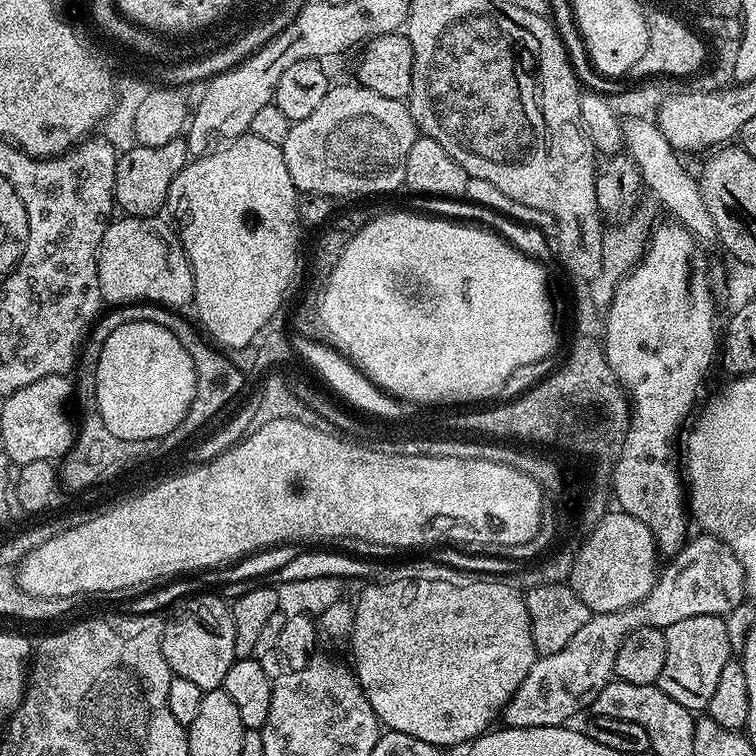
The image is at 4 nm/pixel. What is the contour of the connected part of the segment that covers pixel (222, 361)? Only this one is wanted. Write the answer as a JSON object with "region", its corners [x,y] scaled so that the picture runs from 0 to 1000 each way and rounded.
{"region":[[[194,399],[149,406],[147,410],[139,411],[126,425],[119,439],[119,450],[122,444],[123,456],[135,456],[140,452],[140,447],[146,447],[146,442],[151,442],[151,437],[156,437],[156,431],[167,431],[167,426],[188,426],[188,421],[198,421],[198,426],[204,426],[209,431],[220,431],[220,437],[225,437],[225,442],[230,442],[230,447],[235,447],[235,452],[241,452],[241,458],[246,458],[246,463],[257,479],[259,520],[254,528],[254,536],[250,537],[243,552],[249,556],[249,566],[257,566],[261,571],[265,571],[271,565],[270,560],[279,550],[288,549],[321,516],[325,497],[324,493],[317,492],[313,484],[310,484],[306,470],[298,468],[290,459],[282,458],[266,443],[261,430],[253,422],[250,422],[251,425],[245,423],[245,419],[233,410],[230,410],[230,421],[228,421],[228,411],[229,409]]]}

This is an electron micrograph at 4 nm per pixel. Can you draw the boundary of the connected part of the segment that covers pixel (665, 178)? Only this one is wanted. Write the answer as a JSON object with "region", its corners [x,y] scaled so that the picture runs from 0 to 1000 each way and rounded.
{"region":[[[847,155],[824,156],[820,163],[820,179],[829,205],[841,216],[841,221],[847,228],[848,242],[853,246],[853,250],[856,253],[858,250],[865,257],[866,262],[890,284],[888,286],[890,290],[894,290],[910,303],[910,307],[919,313],[922,321],[934,328],[935,325],[948,327],[951,324],[948,300],[944,299],[944,291],[939,280],[934,278],[933,269],[929,265],[925,239],[917,231],[914,234],[910,230],[899,214],[901,208],[882,188],[866,160],[847,157]]]}

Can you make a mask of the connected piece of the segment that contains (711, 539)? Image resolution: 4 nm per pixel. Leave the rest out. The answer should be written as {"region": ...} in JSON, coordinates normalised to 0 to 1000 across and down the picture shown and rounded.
{"region":[[[935,706],[919,708],[906,718],[897,734],[882,742],[884,753],[874,755],[868,765],[868,774],[854,791],[849,791],[833,804],[823,810],[790,810],[779,813],[775,828],[743,854],[733,865],[714,868],[704,885],[690,897],[685,913],[667,933],[664,952],[673,963],[733,963],[753,956],[755,947],[767,940],[782,938],[783,930],[796,918],[796,913],[811,898],[815,888],[815,866],[831,837],[844,831],[872,831],[874,833],[892,828],[892,823],[902,823],[902,817],[923,817],[925,815],[962,816],[979,798],[985,798],[984,750],[981,743],[944,709]]]}

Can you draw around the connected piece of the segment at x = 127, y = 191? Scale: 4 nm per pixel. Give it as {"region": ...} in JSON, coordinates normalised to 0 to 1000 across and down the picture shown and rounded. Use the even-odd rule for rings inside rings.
{"region":[[[242,184],[220,188],[220,193],[175,193],[171,201],[160,200],[153,213],[153,270],[165,286],[204,286],[221,271],[225,241],[235,235],[251,208],[249,192]]]}

